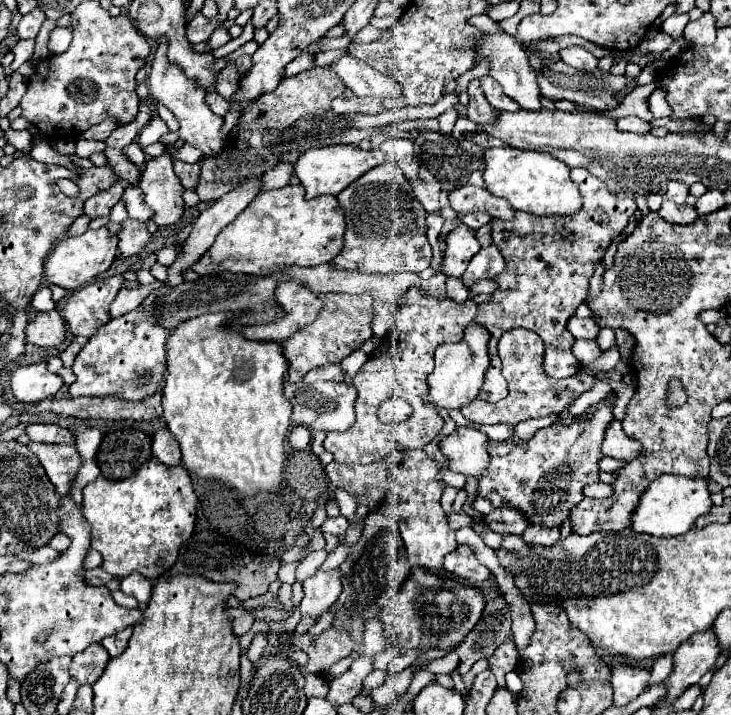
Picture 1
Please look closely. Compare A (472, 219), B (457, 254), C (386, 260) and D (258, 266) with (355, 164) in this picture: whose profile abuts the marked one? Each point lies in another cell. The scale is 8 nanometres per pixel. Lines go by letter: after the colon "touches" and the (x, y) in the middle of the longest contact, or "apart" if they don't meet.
A: apart
B: apart
C: touches (358, 178)
D: touches (314, 197)

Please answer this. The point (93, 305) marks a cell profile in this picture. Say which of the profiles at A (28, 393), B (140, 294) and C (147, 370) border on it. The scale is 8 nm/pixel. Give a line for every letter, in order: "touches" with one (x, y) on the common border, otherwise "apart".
A: apart
B: touches (112, 303)
C: touches (98, 327)

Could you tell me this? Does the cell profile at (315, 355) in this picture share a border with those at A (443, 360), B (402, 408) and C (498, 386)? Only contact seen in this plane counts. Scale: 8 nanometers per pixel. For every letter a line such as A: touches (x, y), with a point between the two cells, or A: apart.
A: apart
B: apart
C: apart

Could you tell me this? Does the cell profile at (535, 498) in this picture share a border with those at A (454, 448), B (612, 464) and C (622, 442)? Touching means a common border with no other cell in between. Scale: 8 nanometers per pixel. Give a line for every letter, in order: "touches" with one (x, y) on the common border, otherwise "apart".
A: touches (488, 460)
B: touches (598, 463)
C: touches (603, 438)

